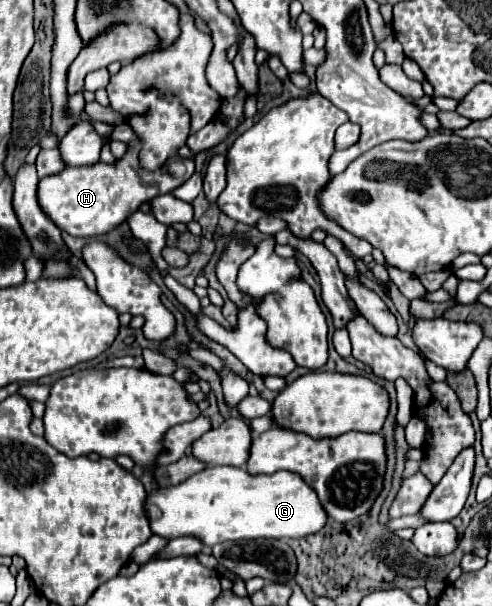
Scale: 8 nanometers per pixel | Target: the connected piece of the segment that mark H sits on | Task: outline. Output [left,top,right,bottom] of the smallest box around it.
[38,127,194,237]

